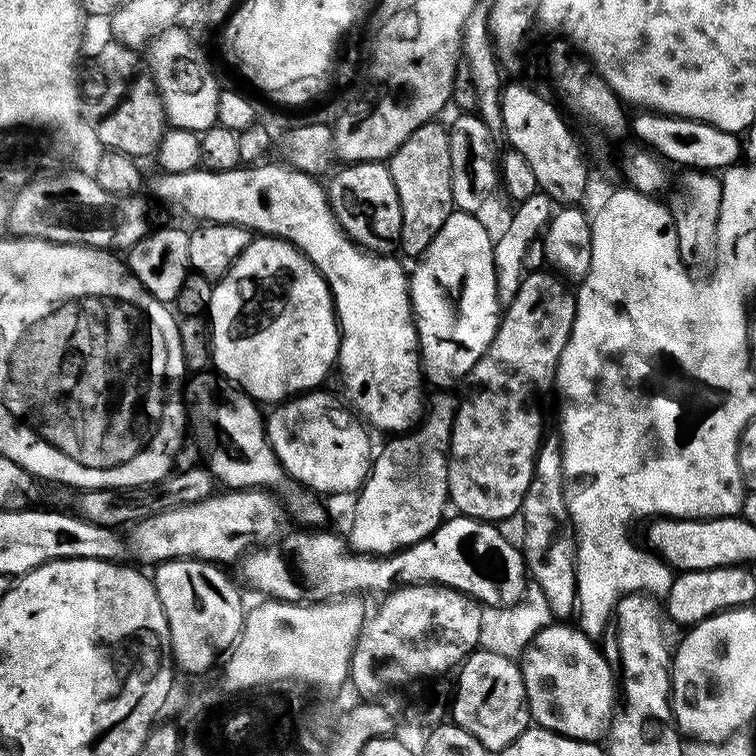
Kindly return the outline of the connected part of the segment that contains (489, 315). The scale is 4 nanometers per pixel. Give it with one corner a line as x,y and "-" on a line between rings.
453,210
442,222
442,230
434,234
434,242
425,250
423,256
415,261
416,269
410,272
410,295
412,297
412,315
415,316
416,333
420,339
420,358
422,372
433,386
450,388
455,380
460,380
475,369
477,362
484,356
485,350
500,324
502,307
496,297
494,270
494,236
488,233
486,225
479,215
471,212

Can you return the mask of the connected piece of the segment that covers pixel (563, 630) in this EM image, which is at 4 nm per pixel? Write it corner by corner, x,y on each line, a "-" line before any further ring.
552,622
541,629
519,661
526,686
528,714
539,727
549,732
557,732
571,740
596,742
601,739
600,735
603,737
609,731
613,705
617,702
614,668
579,627
567,626
564,622

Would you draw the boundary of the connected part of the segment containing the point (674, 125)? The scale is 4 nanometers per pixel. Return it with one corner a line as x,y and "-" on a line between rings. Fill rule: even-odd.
640,110
630,120
631,135
641,140
645,149
663,158
669,165
681,164
681,169
696,168
699,172
719,173
735,165
742,156
742,140
737,133
727,132
701,120
685,116
665,116
663,112

